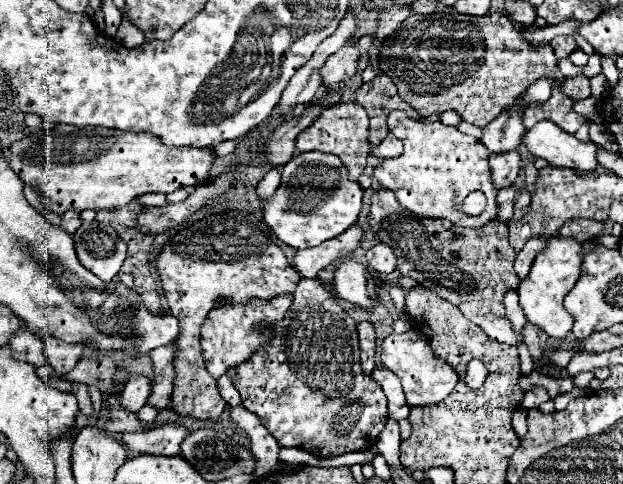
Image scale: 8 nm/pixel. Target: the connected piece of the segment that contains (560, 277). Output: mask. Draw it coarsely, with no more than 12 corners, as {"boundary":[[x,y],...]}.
{"boundary":[[554,236],[518,286],[520,308],[550,338],[574,318],[562,306],[580,276],[580,242]]}

